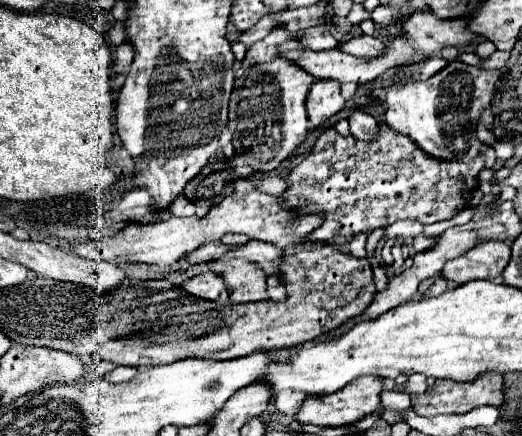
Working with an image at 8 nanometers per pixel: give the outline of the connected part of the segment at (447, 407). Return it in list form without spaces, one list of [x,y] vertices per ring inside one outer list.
[[[485,374],[485,378],[477,378],[477,382],[467,382],[467,384],[435,380],[435,384],[427,390],[421,416],[431,418],[439,414],[465,414],[479,406],[501,408],[503,404],[505,404],[505,394],[503,394],[501,374]]]

